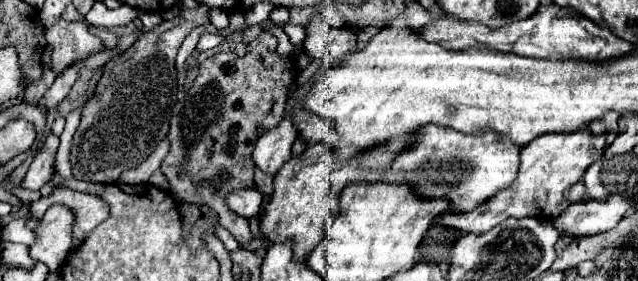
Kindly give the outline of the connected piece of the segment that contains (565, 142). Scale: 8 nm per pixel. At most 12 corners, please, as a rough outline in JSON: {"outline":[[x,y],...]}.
{"outline":[[591,130],[541,134],[515,182],[441,224],[483,234],[565,212],[565,188],[607,148]]}

